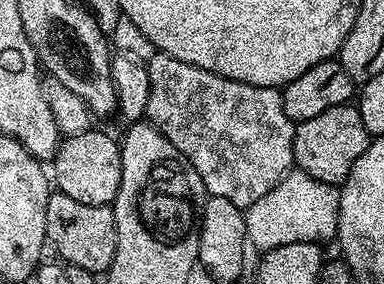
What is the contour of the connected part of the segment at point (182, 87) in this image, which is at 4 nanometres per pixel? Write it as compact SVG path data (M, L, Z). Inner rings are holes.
M156 52L145 63L150 91L146 94L146 114L151 126L160 131L172 145L200 172L209 197L224 197L241 208L256 204L260 196L268 196L272 188L290 173L294 166L295 123L284 116L281 89L253 86L228 80L219 74L184 64L167 54Z

